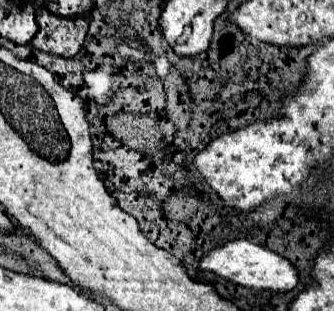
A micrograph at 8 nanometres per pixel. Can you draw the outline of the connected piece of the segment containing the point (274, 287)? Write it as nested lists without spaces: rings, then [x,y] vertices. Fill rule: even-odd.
[[[236,239],[218,249],[212,249],[208,255],[202,257],[200,269],[212,271],[224,279],[236,281],[238,285],[244,285],[244,287],[254,287],[258,291],[266,289],[266,291],[274,291],[274,293],[288,293],[298,285],[298,271],[288,259],[280,257],[278,253],[270,251],[268,247],[250,243],[246,239]]]

